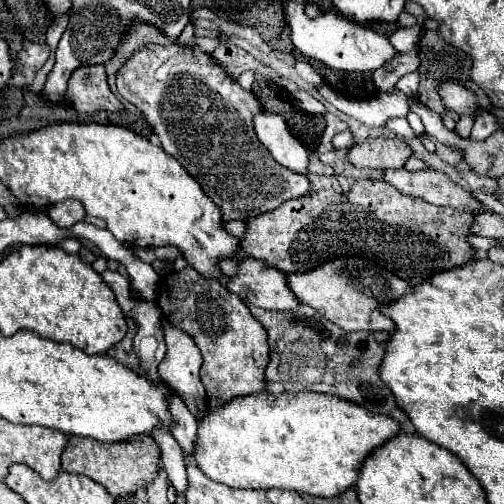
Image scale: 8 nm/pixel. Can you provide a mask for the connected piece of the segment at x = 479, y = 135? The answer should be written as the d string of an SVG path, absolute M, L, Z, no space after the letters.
M478 114L476 122L474 122L474 128L472 128L472 134L470 138L476 138L476 140L486 140L488 134L500 130L500 128L492 128L492 118L494 114Z

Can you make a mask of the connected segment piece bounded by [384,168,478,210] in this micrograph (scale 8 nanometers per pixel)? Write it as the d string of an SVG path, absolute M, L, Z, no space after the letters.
M406 168L386 170L384 180L392 184L396 190L408 196L418 196L436 206L452 206L462 210L478 210L478 200L456 186L444 172L440 170L418 170L410 172Z

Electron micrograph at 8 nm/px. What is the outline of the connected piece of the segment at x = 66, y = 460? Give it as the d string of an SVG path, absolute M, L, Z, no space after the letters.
M68 436L68 444L62 452L62 470L84 474L94 482L102 484L114 498L136 494L136 490L148 486L160 468L160 448L152 440L152 436L128 438L126 442L104 444L92 438Z

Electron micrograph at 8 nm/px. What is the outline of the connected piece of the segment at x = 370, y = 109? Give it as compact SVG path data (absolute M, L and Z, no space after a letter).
M330 86L318 88L324 100L328 100L340 112L356 118L366 126L382 126L384 120L394 116L406 116L410 112L410 96L402 90L394 90L390 94L380 94L378 98L370 100L350 100L332 90Z

